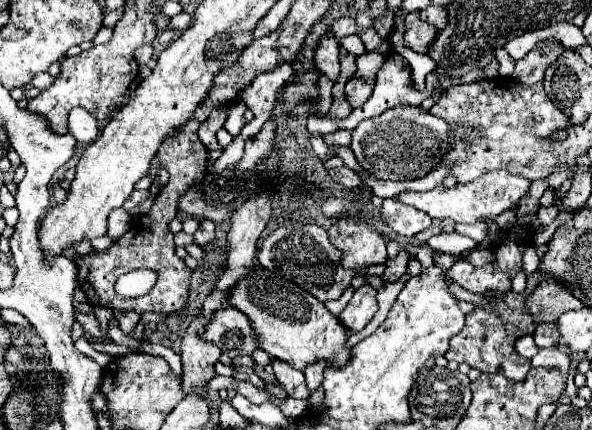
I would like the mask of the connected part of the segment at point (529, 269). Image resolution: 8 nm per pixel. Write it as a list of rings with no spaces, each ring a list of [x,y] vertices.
[[[527,246],[525,254],[523,254],[523,272],[525,272],[527,276],[531,276],[531,274],[535,274],[537,270],[539,270],[539,258],[537,258],[537,254],[535,254],[535,246]]]

